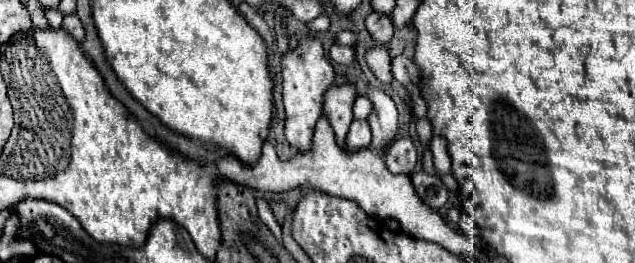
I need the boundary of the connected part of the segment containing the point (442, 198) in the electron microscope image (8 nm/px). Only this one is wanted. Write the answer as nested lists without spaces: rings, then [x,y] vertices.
[[[412,173],[410,181],[416,189],[416,195],[422,199],[424,205],[432,209],[440,209],[448,201],[448,189],[440,181],[438,175],[426,175],[426,173]]]

